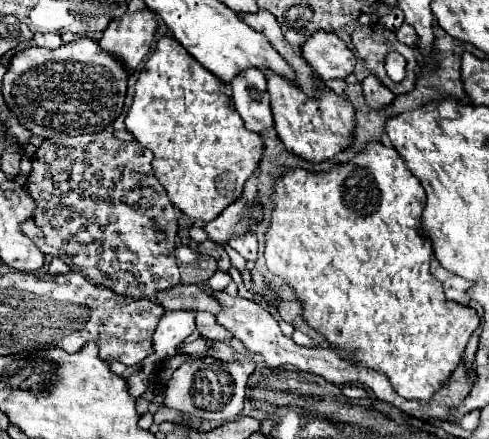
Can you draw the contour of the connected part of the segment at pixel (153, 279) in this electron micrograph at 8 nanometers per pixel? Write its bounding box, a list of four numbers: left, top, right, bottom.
[28,131,180,299]

